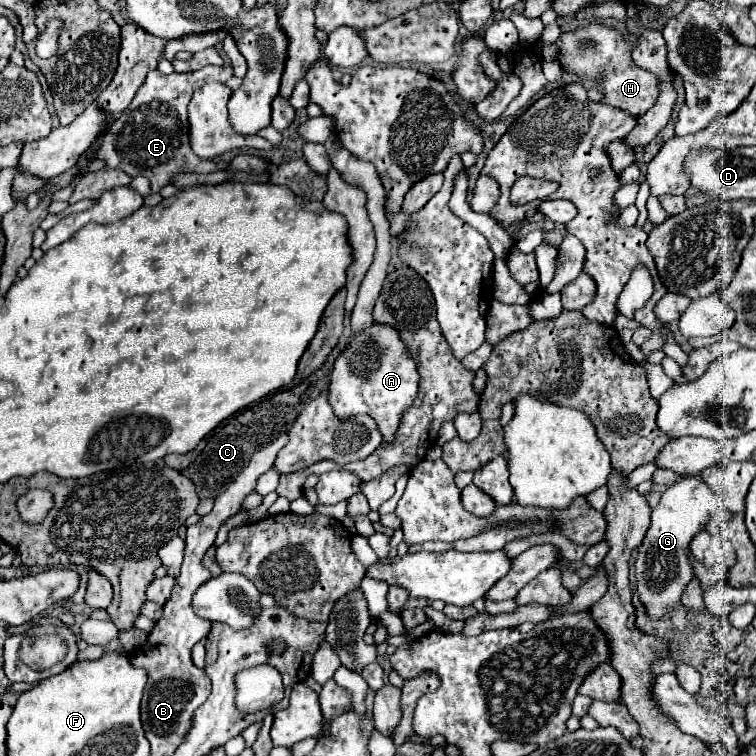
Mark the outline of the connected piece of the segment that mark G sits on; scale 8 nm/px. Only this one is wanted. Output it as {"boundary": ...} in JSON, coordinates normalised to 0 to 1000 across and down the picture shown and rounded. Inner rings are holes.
{"boundary":[[[903,631],[890,644],[885,644],[872,668],[861,679],[861,697],[856,700],[848,721],[843,724],[840,739],[840,763],[843,782],[856,806],[858,819],[869,821],[885,813],[890,806],[901,803],[901,787],[911,769],[919,763],[919,755],[911,742],[911,718],[930,702],[946,679],[946,655],[933,644],[927,631]]]}

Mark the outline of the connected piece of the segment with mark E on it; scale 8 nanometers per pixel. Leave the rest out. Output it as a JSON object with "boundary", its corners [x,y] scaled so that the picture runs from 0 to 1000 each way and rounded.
{"boundary":[[[282,86],[255,97],[216,99],[213,94],[197,94],[192,110],[181,120],[173,139],[160,149],[160,155],[149,163],[149,168],[139,179],[134,197],[128,200],[128,208],[136,210],[142,221],[157,221],[173,234],[181,231],[194,234],[200,239],[202,255],[210,255],[216,247],[221,247],[237,229],[295,226],[300,221],[298,216],[266,210],[253,200],[247,139],[258,118],[282,107],[298,110],[300,104],[306,104],[306,99],[308,99],[306,89],[282,89]]]}

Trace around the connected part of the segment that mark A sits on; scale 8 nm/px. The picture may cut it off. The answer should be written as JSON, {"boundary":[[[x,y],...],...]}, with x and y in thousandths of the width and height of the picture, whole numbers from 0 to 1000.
{"boundary":[[[493,427],[464,454],[459,454],[446,472],[435,507],[435,533],[448,552],[464,552],[475,546],[491,549],[501,562],[507,583],[517,583],[528,565],[530,544],[546,533],[552,512],[552,483],[538,467],[536,454],[528,448],[528,440],[520,433],[504,433]]]}

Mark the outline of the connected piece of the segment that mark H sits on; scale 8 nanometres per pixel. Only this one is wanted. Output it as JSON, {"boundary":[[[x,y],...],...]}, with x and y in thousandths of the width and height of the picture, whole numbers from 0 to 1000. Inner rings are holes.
{"boundary":[[[782,30],[774,36],[766,36],[761,41],[753,44],[742,44],[739,52],[734,54],[737,60],[737,78],[739,86],[769,102],[769,104],[779,104],[787,107],[790,112],[795,112],[798,120],[798,136],[824,144],[829,149],[835,149],[837,155],[848,155],[853,147],[858,147],[869,128],[872,128],[872,104],[866,97],[848,91],[837,83],[835,78],[835,57],[813,38],[803,36],[803,33],[792,33],[792,30]],[[774,49],[782,49],[787,54],[784,65],[766,65],[766,52],[771,54]]]}

